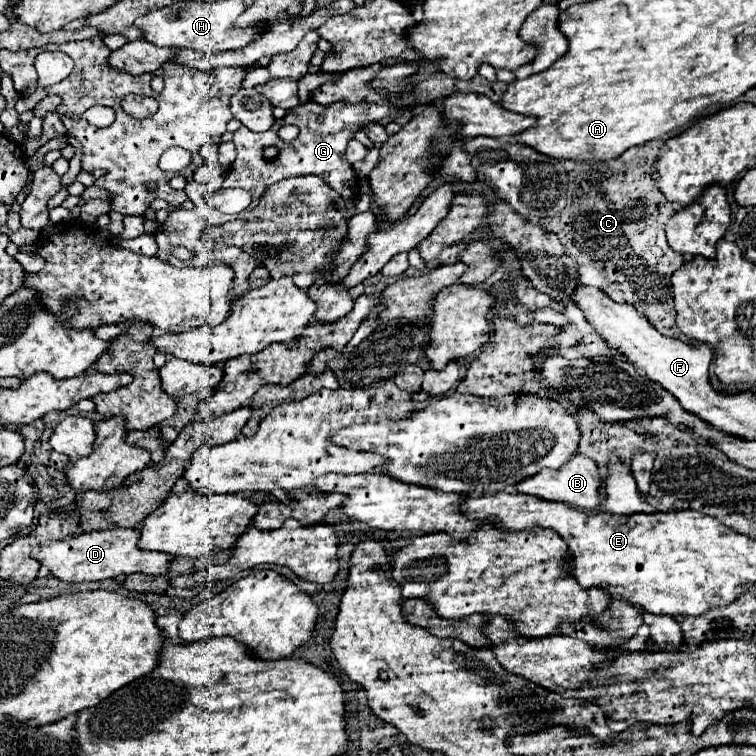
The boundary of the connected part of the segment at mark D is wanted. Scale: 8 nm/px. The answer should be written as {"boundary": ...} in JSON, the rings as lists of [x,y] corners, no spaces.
{"boundary":[[[112,527],[106,531],[80,533],[66,539],[50,541],[34,547],[32,557],[46,565],[50,573],[62,581],[82,583],[82,581],[100,581],[100,579],[116,579],[120,575],[130,573],[148,573],[148,575],[164,575],[168,573],[170,557],[162,551],[142,551],[138,547],[140,531],[138,529],[122,529]]]}

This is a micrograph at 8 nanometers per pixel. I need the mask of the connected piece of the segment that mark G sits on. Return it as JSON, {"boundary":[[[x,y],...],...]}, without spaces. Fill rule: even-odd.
{"boundary":[[[308,101],[298,109],[298,113],[288,113],[284,119],[275,121],[272,129],[268,129],[266,133],[252,133],[242,125],[234,131],[232,141],[236,145],[238,155],[236,155],[236,161],[232,163],[232,167],[230,167],[222,183],[222,189],[234,187],[248,189],[250,195],[252,195],[252,205],[247,209],[250,211],[258,205],[258,197],[264,193],[264,189],[270,187],[272,183],[280,181],[282,177],[316,173],[336,193],[350,199],[346,201],[346,207],[348,207],[348,212],[352,216],[355,214],[355,201],[351,199],[354,199],[352,191],[354,191],[354,185],[356,185],[356,175],[352,171],[352,165],[346,161],[346,145],[348,145],[350,139],[354,139],[356,131],[364,129],[370,121],[378,121],[378,119],[390,115],[390,113],[392,113],[392,107],[376,105],[376,103],[368,103],[368,101],[360,101],[360,103],[338,101],[338,103],[332,103],[332,105],[318,105],[314,101]],[[318,113],[326,113],[326,119],[324,119],[322,125],[316,125]],[[284,124],[300,127],[300,135],[292,143],[284,143],[284,141],[278,139],[278,129]],[[272,145],[278,149],[278,155],[274,159],[266,159],[264,149],[272,147]]]}

